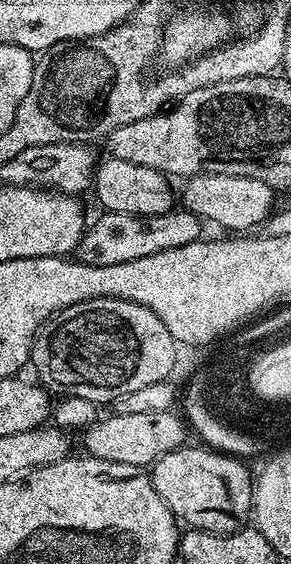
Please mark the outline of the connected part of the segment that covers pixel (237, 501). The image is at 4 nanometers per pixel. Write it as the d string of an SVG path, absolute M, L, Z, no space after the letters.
M205 445L190 446L177 447L153 463L149 477L156 493L160 493L175 519L187 528L217 535L241 531L251 522L254 509L255 480L252 475L250 479L247 464L241 458L222 454Z

